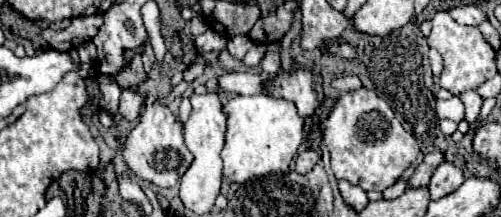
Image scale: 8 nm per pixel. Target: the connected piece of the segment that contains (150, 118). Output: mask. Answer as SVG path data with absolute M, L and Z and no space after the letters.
M156 103L146 105L146 111L142 113L138 125L126 137L122 153L130 173L156 187L174 187L194 161L192 153L184 145L182 125L176 121L176 117L170 113L168 107Z

